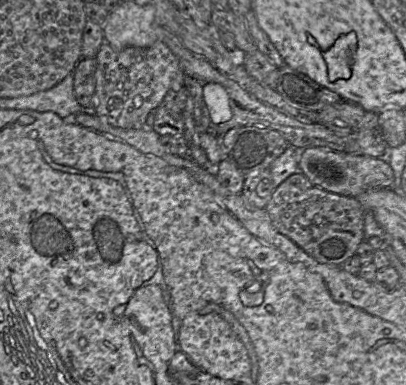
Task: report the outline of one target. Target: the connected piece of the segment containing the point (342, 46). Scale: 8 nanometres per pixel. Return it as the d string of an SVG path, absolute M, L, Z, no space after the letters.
M354 31L342 34L335 43L322 52L327 64L329 81L348 79L351 76L353 55L357 48L357 35Z

